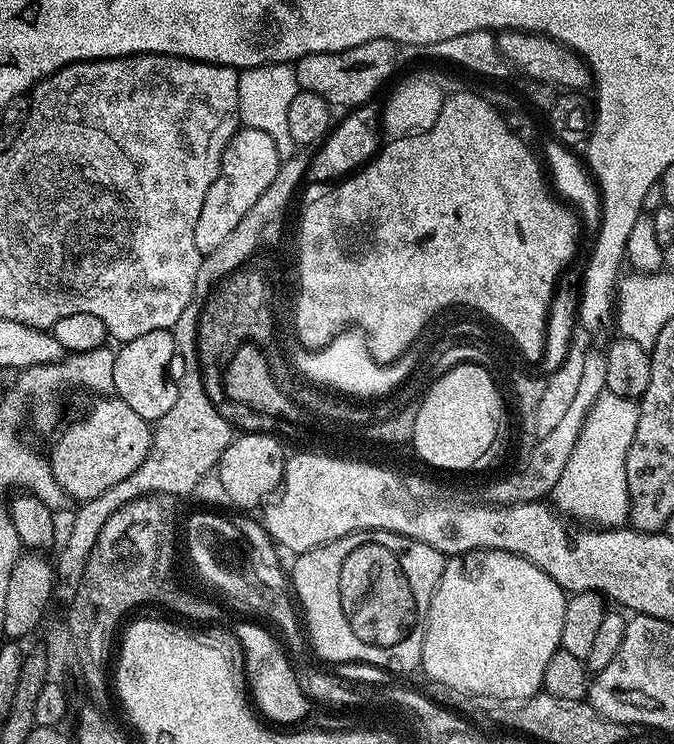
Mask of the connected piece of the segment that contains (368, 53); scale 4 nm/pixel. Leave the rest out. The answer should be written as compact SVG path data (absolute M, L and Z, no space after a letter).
M386 39L371 40L362 46L354 46L350 50L341 52L303 56L294 64L298 86L300 91L318 94L318 98L322 98L337 109L359 108L361 104L367 104L373 99L372 95L387 82L392 67L397 67L396 52L397 45Z

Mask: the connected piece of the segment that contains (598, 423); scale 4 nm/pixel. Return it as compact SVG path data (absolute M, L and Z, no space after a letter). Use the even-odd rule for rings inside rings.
M605 391L594 402L590 414L586 414L586 422L582 426L582 434L578 434L578 442L574 442L574 450L562 476L552 490L551 503L557 512L565 517L573 516L581 520L581 525L601 528L618 528L628 524L628 487L626 486L626 454L630 450L630 442L634 442L634 430L638 430L638 414L640 406L637 401L627 400L618 394Z

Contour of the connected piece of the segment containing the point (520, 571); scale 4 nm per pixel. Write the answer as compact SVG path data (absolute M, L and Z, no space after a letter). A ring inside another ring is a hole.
M478 548L475 552L466 552L463 556L453 556L447 561L442 570L442 578L432 595L432 601L428 607L428 625L424 627L424 641L422 642L422 658L420 668L423 675L434 682L442 682L442 686L450 686L454 690L466 693L467 696L478 696L492 700L512 700L508 702L519 702L529 700L535 696L544 686L544 675L546 674L546 662L556 653L560 647L562 638L562 618L566 614L566 593L563 588L550 578L534 562L522 558L513 552L502 550L490 550L489 548Z

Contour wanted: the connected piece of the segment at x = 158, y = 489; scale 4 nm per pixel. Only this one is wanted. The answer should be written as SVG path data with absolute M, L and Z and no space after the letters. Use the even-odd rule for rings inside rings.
M297 154L281 163L278 174L274 174L274 182L266 186L266 190L250 206L250 210L242 217L242 222L234 226L230 238L218 246L218 250L207 253L200 261L198 278L194 282L194 294L182 310L178 322L170 331L174 338L174 346L179 363L184 363L184 373L180 380L175 381L178 390L178 398L174 398L174 406L170 406L167 414L162 414L160 420L155 421L152 429L152 445L138 470L130 474L130 478L122 478L110 486L98 498L83 501L80 508L72 516L72 525L68 528L68 537L59 545L60 553L54 556L56 569L56 590L54 593L57 601L71 602L74 594L78 594L82 574L86 570L88 555L92 552L94 542L98 542L98 534L102 532L102 526L114 510L126 506L126 502L137 500L139 496L170 496L179 498L187 492L192 492L204 480L208 471L219 465L226 446L230 446L234 439L234 427L215 408L214 403L206 396L200 377L199 358L197 356L196 335L199 328L199 316L204 302L220 281L227 278L234 271L245 266L252 257L261 250L267 249L267 244L272 244L280 236L284 228L284 215L292 204L292 195L300 183L303 185L308 171L309 157Z

